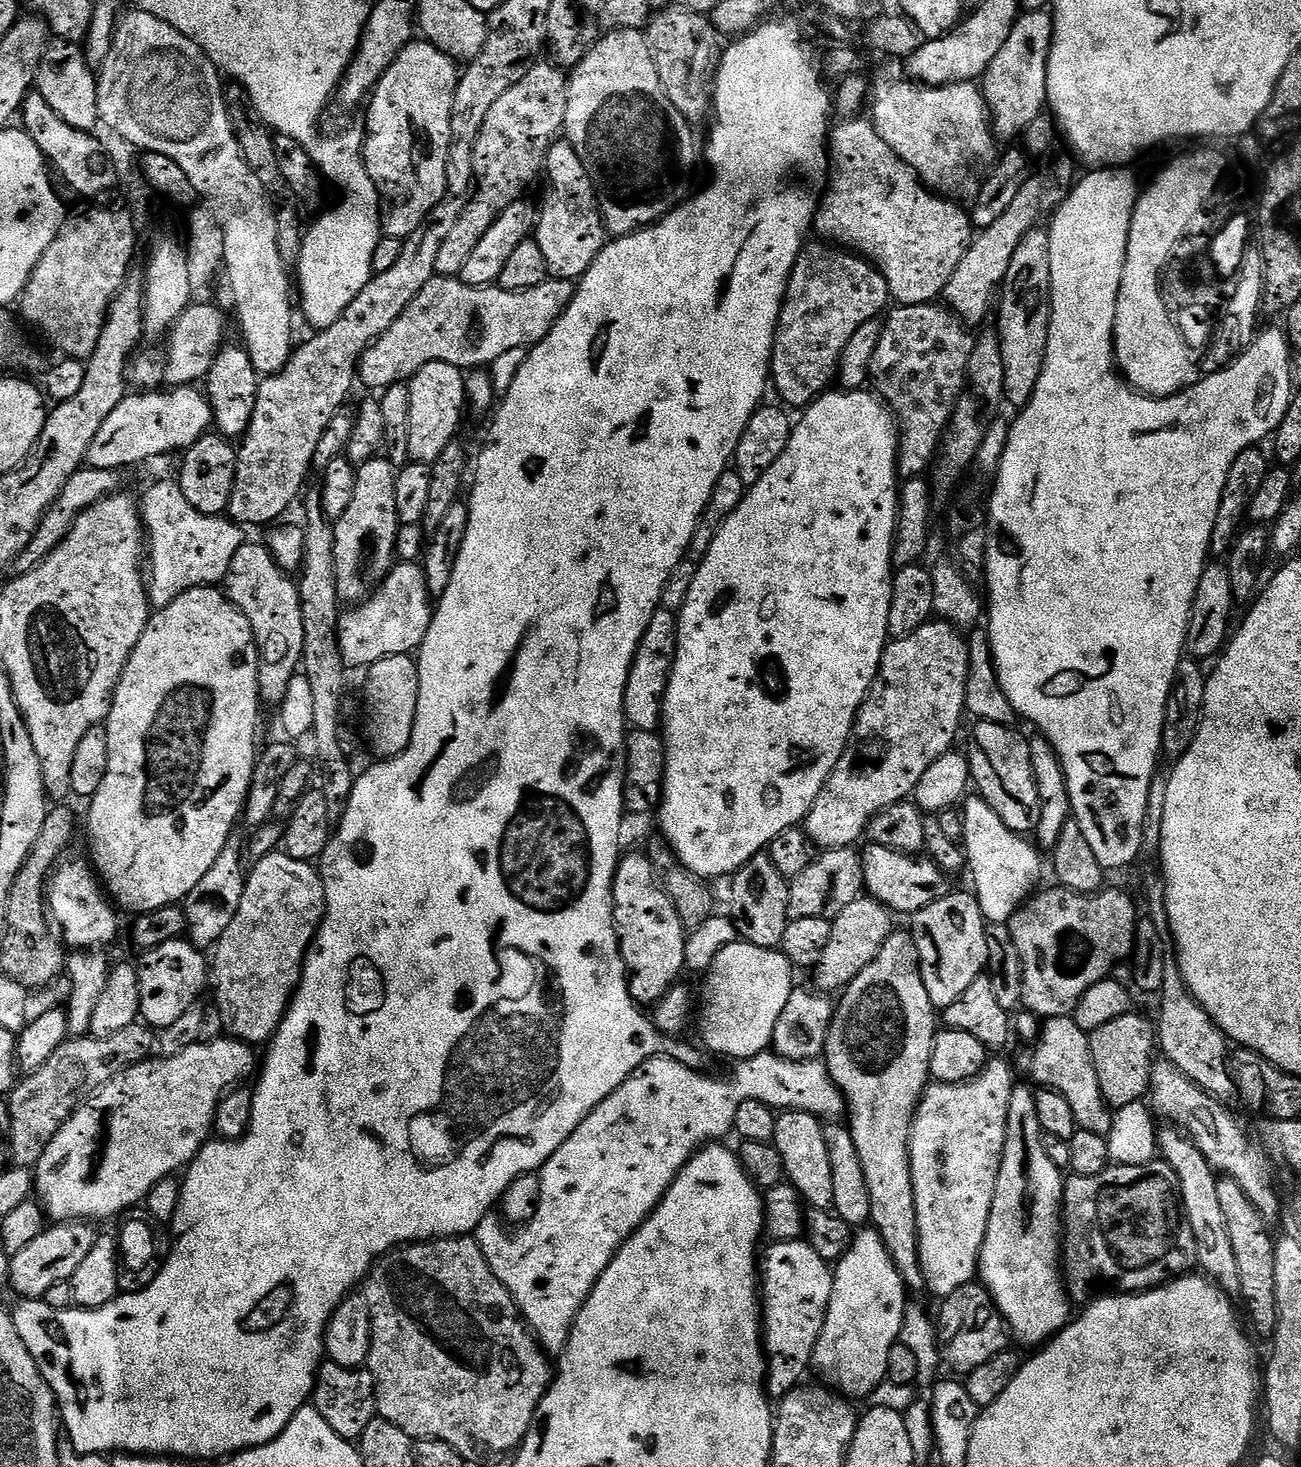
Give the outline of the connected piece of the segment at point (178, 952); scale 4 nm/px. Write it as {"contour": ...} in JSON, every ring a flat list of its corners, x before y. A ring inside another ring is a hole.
{"contour":[[181,938,166,942,166,946,158,946,154,950,143,953,139,957,136,973,140,987,140,1020,153,1030,163,1030,174,1026,182,1014,193,1011,197,1007,196,999,204,992,204,987,210,984,210,964,205,953,187,939]]}

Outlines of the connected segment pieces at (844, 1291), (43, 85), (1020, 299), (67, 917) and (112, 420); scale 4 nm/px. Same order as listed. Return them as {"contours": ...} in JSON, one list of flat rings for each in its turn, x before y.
{"contours":[[[871,1226,857,1231,852,1238,852,1247,835,1265,826,1322,812,1355,812,1368,824,1379,821,1381,827,1387,856,1401,863,1396,864,1399,871,1397,874,1389,885,1383,890,1350,901,1339,900,1331,904,1328,904,1308,900,1300,907,1296,910,1296,910,1289,904,1285,902,1274,898,1274,898,1266,884,1237,879,1236]],[[56,38,42,54,34,88,42,94,42,98,46,98,50,110,54,110,54,114,58,114,62,122,70,122,70,126,83,132,92,132,100,124,96,78,97,73,86,62,83,47,71,44,69,40]],[[1047,227,1033,228,1030,234,1026,234,1026,238,1022,238,1022,242,1018,242,1018,250,1014,250,1014,258,1006,269,1006,278,998,289,998,311,995,316,994,327,1000,336,1002,346,1002,371,1006,373,1004,399,1009,405,1013,404,1013,409,1019,410,1030,402,1034,394,1034,386,1038,386,1038,377,1042,374,1042,362,1046,358,1046,342,1050,338,1052,279,1050,278,1050,234]],[[87,859,67,860,56,865,48,881,46,899,51,919,69,949,103,949,106,946,103,944,110,943,116,936,117,909]],[[176,386,171,390,144,390,124,397,102,422,102,430,90,442,87,467,98,470,125,470,167,452,187,450,213,427,212,405,196,386]]]}

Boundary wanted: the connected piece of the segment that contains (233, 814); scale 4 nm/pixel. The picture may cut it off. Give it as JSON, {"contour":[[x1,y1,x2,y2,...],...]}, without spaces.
{"contour":[[216,586,195,588,186,590,186,594,178,594,178,598,170,602,170,606,155,609,146,630,142,630,142,638,138,638,138,646,134,646,122,670,116,692,112,695,112,708,108,711,106,721,110,738,110,762,106,762,106,778,102,778,102,786,98,786,98,790,90,798,89,804,92,805,88,808,88,848,92,851,90,860,107,895,121,909,124,907,131,914,139,914,180,904,188,897,190,890,198,886,199,880,206,878,206,870,214,866,218,854,222,854,222,846,226,846,226,842,234,835,235,828,232,827,236,820,238,824,241,819,256,769,256,727,260,724,260,708,262,709,258,686,259,665,260,651,256,649,256,639,250,630,250,622]]}

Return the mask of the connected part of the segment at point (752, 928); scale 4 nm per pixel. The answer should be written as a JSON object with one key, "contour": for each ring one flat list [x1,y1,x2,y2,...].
{"contour":[[766,854,750,858,731,877,732,920,740,931,739,939,746,944,763,948,779,949,784,943,788,925,788,903,790,902,789,877,783,876]]}

